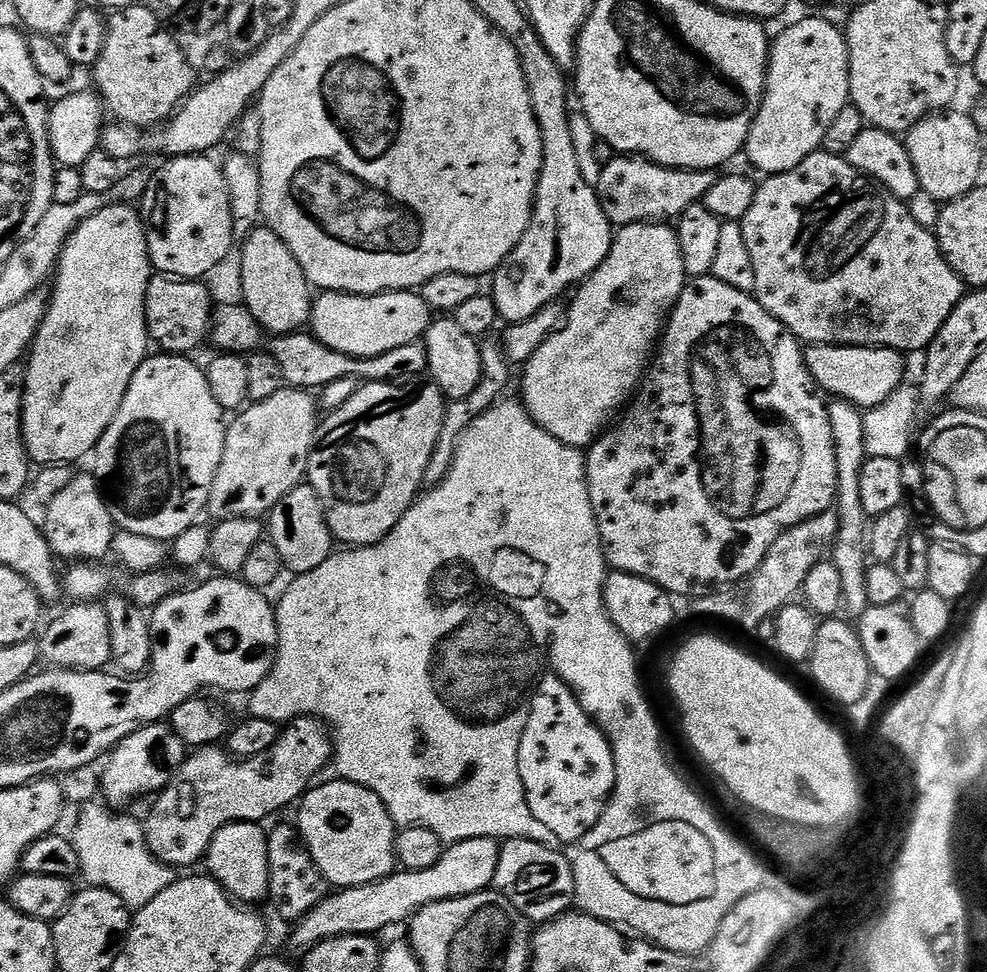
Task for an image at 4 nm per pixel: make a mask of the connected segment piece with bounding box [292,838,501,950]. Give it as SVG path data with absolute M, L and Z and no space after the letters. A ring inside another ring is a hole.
M470 838L457 844L448 844L443 854L427 870L397 870L392 875L362 886L342 888L325 895L301 920L295 921L292 944L307 950L318 942L335 936L370 936L380 934L391 924L403 925L422 906L457 900L470 894L489 891L498 874L501 841L490 838Z

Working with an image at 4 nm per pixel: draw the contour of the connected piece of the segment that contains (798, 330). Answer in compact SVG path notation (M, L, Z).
M823 150L810 154L810 158L794 166L794 170L768 176L765 181L765 184L757 187L750 210L746 210L743 220L739 221L742 238L746 238L746 246L750 249L750 262L754 266L756 301L774 318L778 318L778 322L786 325L797 340L808 346L844 344L848 348L892 348L895 352L905 354L923 353L938 330L942 330L946 318L950 318L954 306L958 306L958 302L966 295L966 285L964 279L946 262L935 235L910 218L907 203L894 198L869 176L863 176L857 168L848 164L845 157L826 154Z

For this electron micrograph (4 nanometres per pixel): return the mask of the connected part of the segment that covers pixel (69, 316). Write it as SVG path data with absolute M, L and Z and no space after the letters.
M115 204L98 210L90 218L86 218L74 229L72 237L64 243L60 255L60 263L56 265L54 283L51 285L48 313L44 315L42 326L32 340L32 347L26 356L24 373L24 405L20 415L20 432L24 435L24 451L28 459L36 466L51 466L53 464L71 465L72 460L80 460L84 455L95 449L96 443L106 434L110 422L114 422L114 414L118 414L118 406L122 406L122 398L126 398L126 390L142 362L150 355L150 337L146 322L146 290L152 281L154 269L152 259L148 256L148 243L144 233L144 221L141 213L130 204Z

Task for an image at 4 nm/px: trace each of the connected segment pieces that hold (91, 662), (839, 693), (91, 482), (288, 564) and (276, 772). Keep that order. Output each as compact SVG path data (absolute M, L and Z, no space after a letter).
M76 602L48 629L43 629L38 640L38 656L45 665L53 668L77 668L79 672L98 672L112 664L110 650L110 622L100 602Z
M828 618L821 623L818 638L814 638L812 657L806 661L812 667L812 680L832 700L851 706L863 701L868 695L868 683L874 680L866 650L862 650L860 633L855 627L847 624L847 619Z
M73 475L70 486L61 490L58 498L51 500L47 507L43 529L53 556L67 562L100 562L104 560L104 555L107 557L111 553L112 540L118 529L112 523L112 515L100 493L100 483L95 475Z
M307 482L290 490L290 494L283 496L267 513L266 536L278 550L285 569L296 576L314 570L314 566L322 566L322 562L326 562L334 551L334 537L326 522L324 507L316 491Z
M300 716L298 719L291 721L281 731L278 742L274 742L274 746L270 746L270 750L266 750L266 754L258 754L254 758L249 760L241 760L239 758L233 758L223 747L220 746L209 746L207 748L202 748L193 751L189 755L188 759L185 760L184 765L175 772L172 776L170 783L164 787L164 791L159 793L155 797L156 805L152 808L152 813L149 814L148 820L143 821L144 833L146 834L146 842L150 846L150 850L155 856L157 856L161 862L167 864L169 868L174 868L177 870L183 870L183 868L188 868L191 864L196 864L205 859L208 855L208 847L210 842L218 834L218 830L222 830L228 824L239 824L241 822L264 822L267 816L272 816L275 812L280 812L283 810L287 804L295 805L297 801L303 797L304 793L308 791L309 788L313 787L316 775L323 770L324 767L329 767L330 761L333 759L334 749L332 746L332 738L329 729L325 726L322 721L316 719L315 716Z

